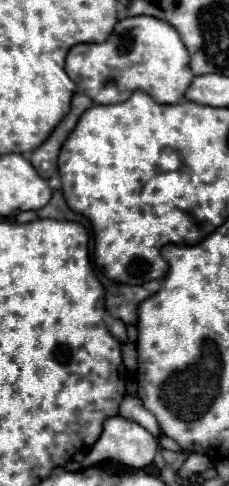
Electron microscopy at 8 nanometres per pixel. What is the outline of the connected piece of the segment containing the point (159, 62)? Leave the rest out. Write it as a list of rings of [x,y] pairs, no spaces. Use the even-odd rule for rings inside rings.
[[[133,16],[117,22],[113,34],[101,44],[77,44],[67,54],[67,76],[77,84],[77,88],[87,94],[95,104],[117,104],[129,98],[133,90],[145,90],[159,104],[177,104],[183,100],[187,86],[193,80],[193,72],[189,68],[189,52],[181,42],[179,34],[171,24],[157,20],[153,16]],[[121,68],[133,68],[129,72],[127,88],[119,88],[117,76],[113,76]]]

